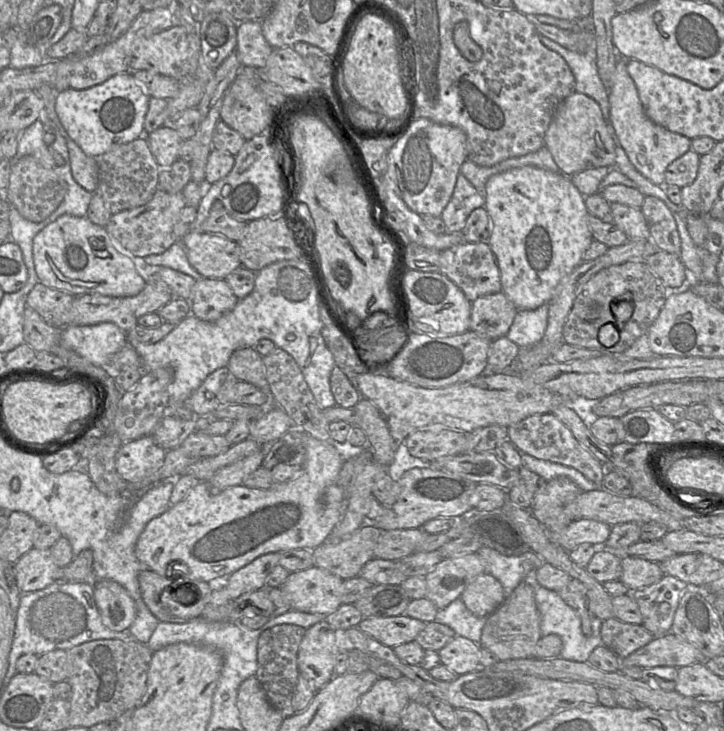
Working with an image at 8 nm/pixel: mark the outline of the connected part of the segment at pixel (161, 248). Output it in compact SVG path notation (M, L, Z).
M157 188L149 202L113 214L105 228L112 239L112 245L121 253L143 258L151 254L161 254L177 242L174 225L185 206L186 200L182 192L168 193Z

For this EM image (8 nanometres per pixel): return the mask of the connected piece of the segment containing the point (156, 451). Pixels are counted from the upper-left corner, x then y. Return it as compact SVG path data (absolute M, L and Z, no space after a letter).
M151 435L125 442L116 456L116 469L126 482L140 482L159 469L165 458L166 450L157 445Z

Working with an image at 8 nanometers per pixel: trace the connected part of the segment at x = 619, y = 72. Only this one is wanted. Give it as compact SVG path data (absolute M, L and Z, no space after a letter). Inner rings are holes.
M618 58L616 62L612 85L608 89L608 100L611 123L630 162L655 185L666 185L667 166L691 149L691 139L656 124L646 115L624 58Z

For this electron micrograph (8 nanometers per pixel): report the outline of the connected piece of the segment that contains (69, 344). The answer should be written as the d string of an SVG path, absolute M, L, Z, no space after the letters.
M110 322L61 329L61 345L96 366L108 366L110 358L127 344L126 332Z

